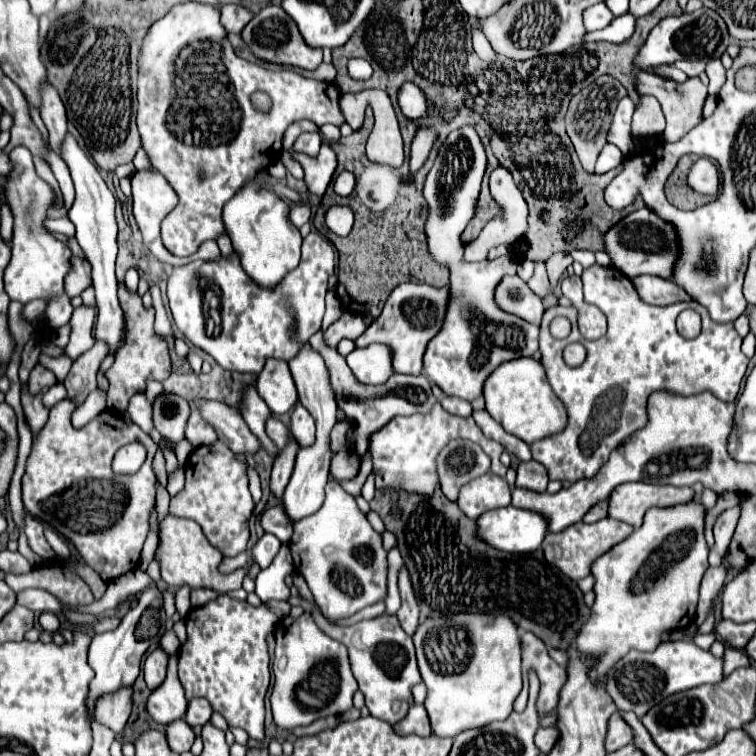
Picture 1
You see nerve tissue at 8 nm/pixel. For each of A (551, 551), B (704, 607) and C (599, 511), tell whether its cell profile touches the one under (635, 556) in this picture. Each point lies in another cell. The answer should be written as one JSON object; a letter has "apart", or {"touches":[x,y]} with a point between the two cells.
{"A":{"touches":[608,550]},"B":{"touches":[701,582]},"C":"apart"}

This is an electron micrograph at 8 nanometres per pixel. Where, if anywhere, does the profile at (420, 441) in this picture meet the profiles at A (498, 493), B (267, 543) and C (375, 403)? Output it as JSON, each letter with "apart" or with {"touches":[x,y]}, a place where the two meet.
{"A":{"touches":[496,474]},"B":"apart","C":{"touches":[400,415]}}

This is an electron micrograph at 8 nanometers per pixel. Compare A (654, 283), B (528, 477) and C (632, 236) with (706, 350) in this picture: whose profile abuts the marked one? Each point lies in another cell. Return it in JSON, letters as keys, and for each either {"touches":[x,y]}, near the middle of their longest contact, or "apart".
{"A":{"touches":[655,304]},"B":{"touches":[543,465]},"C":{"touches":[622,272]}}

